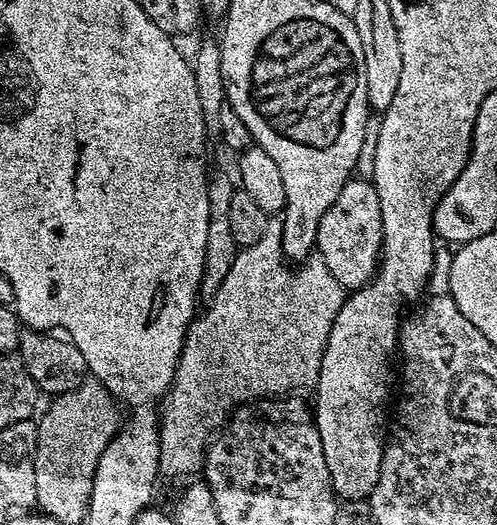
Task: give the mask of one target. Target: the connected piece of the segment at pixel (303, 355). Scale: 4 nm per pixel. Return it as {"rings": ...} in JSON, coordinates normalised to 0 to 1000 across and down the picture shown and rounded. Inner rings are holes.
{"rings":[[[541,413],[535,442],[527,442],[527,457],[519,465],[477,474],[475,493],[463,509],[445,547],[439,549],[437,560],[416,577],[419,592],[410,600],[388,604],[386,615],[378,621],[378,636],[370,642],[370,661],[358,686],[354,714],[346,726],[346,735],[336,747],[326,766],[326,779],[320,783],[322,800],[322,882],[320,901],[338,910],[362,910],[368,903],[386,903],[404,893],[410,884],[410,865],[419,859],[419,846],[427,840],[431,829],[461,802],[463,790],[477,777],[513,768],[513,758],[521,762],[547,762],[557,754],[579,754],[590,747],[604,747],[610,735],[620,739],[634,737],[636,718],[644,712],[648,701],[648,678],[656,670],[656,648],[664,648],[664,625],[672,625],[672,602],[688,594],[688,579],[696,566],[696,554],[672,526],[656,510],[656,503],[642,488],[630,488],[618,499],[584,510],[581,501],[567,480],[567,421],[561,413]]]}

